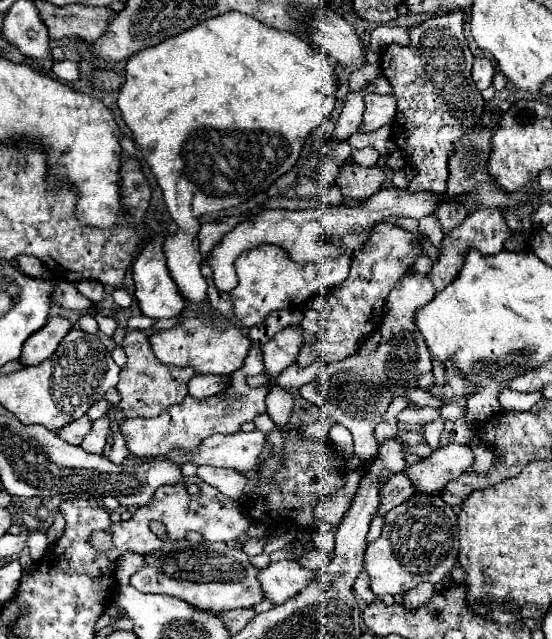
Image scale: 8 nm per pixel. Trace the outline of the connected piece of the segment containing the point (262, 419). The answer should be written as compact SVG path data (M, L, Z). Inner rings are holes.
M266 412L260 414L260 416L256 416L256 418L254 418L254 424L256 424L256 430L260 430L260 432L264 432L264 434L268 434L268 432L274 430L274 422L272 422L272 418L270 418Z

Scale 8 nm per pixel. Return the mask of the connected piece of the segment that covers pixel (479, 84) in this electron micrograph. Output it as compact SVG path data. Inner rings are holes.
M476 58L472 68L472 80L478 90L486 90L492 84L494 76L494 62L488 58Z

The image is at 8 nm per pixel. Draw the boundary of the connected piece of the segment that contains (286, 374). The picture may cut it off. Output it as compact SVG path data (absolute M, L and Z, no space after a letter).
M322 360L314 361L310 366L299 368L296 364L287 367L277 377L277 385L282 388L300 388L304 384L315 380L318 374L326 368Z

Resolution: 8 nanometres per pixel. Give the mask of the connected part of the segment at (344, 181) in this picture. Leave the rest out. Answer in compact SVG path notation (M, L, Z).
M348 162L340 168L340 174L336 176L334 184L340 188L344 198L350 200L366 200L374 192L382 188L382 182L386 180L384 168L378 166L358 166L354 162Z

